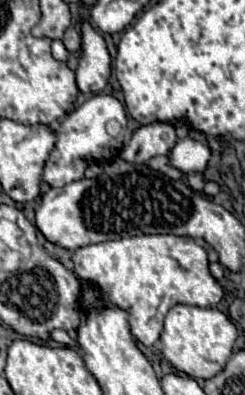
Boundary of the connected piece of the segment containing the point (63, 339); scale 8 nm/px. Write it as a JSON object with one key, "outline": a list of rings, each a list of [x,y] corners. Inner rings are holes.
{"outline":[[[55,329],[51,332],[50,337],[52,340],[56,341],[61,345],[66,345],[69,347],[79,348],[79,345],[75,339],[72,339],[69,334],[60,329]]]}

